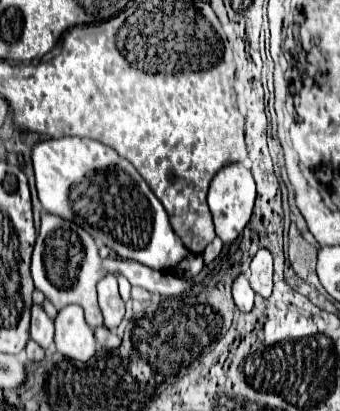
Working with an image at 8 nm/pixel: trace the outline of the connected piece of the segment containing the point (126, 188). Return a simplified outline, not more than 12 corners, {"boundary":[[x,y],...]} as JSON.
{"boundary":[[83,137],[33,147],[43,209],[121,259],[189,255],[135,167]]}

